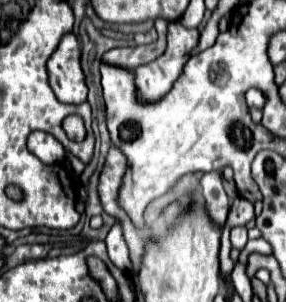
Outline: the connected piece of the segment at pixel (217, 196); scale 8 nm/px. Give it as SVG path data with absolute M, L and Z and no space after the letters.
M206 172L200 182L202 182L204 210L210 218L214 218L214 224L222 228L226 224L228 210L230 210L230 198L224 192L222 178L218 172Z

